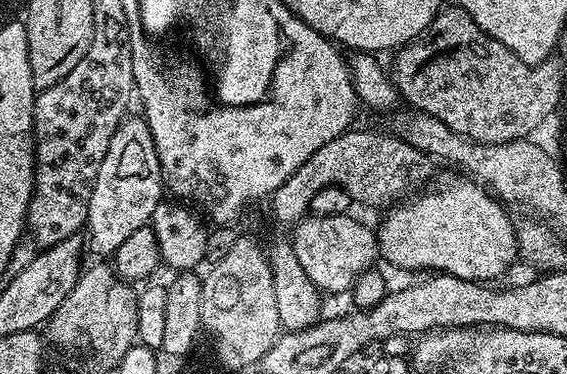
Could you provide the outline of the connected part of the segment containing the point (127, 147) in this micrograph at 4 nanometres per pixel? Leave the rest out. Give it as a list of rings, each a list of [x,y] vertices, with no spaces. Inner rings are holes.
[[[127,115],[118,125],[112,142],[108,142],[108,154],[100,162],[100,170],[90,186],[88,214],[84,225],[88,236],[88,252],[94,258],[110,258],[126,239],[128,234],[147,227],[153,212],[164,200],[164,177],[156,142],[152,142],[152,130],[141,115]]]

